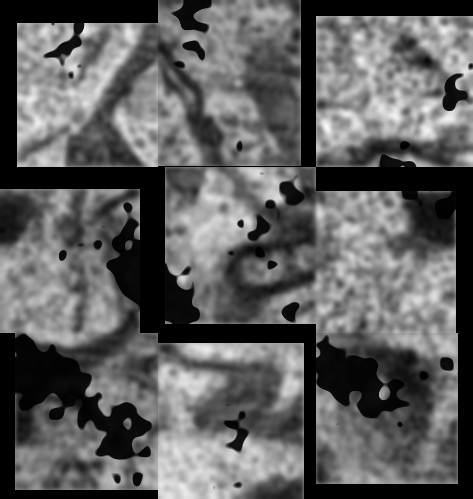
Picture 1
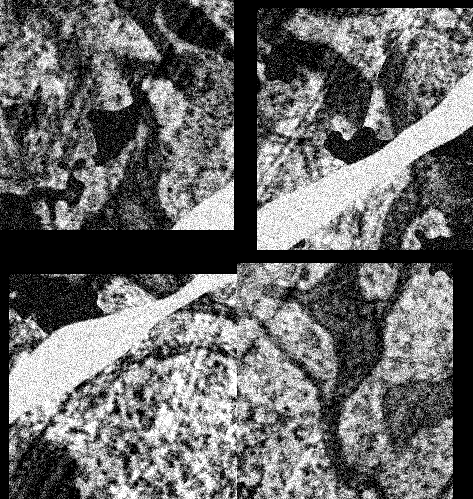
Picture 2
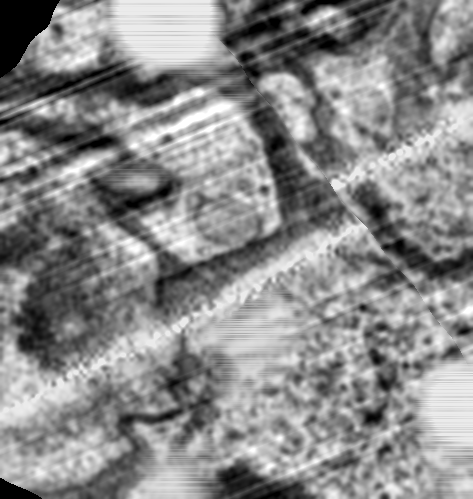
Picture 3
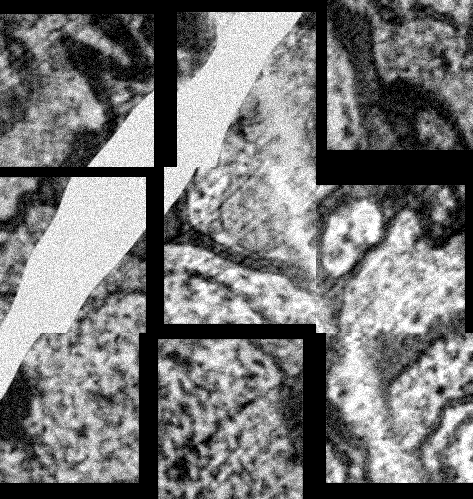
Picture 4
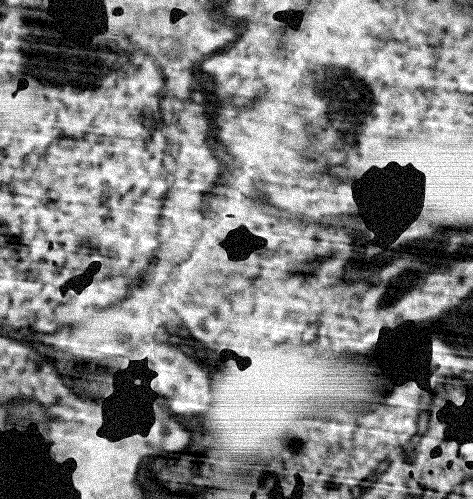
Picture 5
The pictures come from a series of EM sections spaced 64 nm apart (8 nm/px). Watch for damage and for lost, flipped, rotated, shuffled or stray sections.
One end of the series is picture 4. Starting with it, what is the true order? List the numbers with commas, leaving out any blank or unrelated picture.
4, 2, 5, 1, 3

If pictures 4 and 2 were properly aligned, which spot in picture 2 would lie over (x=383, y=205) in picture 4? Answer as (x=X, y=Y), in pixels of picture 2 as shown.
(x=450, y=206)

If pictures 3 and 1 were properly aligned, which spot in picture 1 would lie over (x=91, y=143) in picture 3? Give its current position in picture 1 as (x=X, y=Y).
(x=286, y=426)

